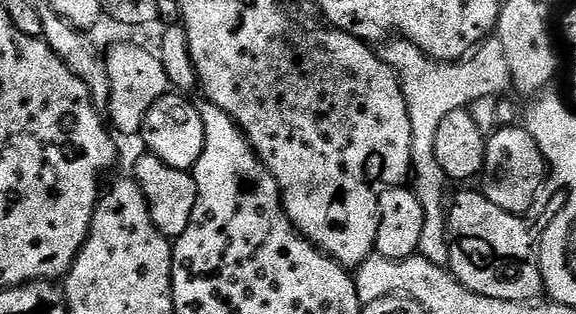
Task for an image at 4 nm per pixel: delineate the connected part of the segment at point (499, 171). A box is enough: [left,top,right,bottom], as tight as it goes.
[478,126,546,216]

